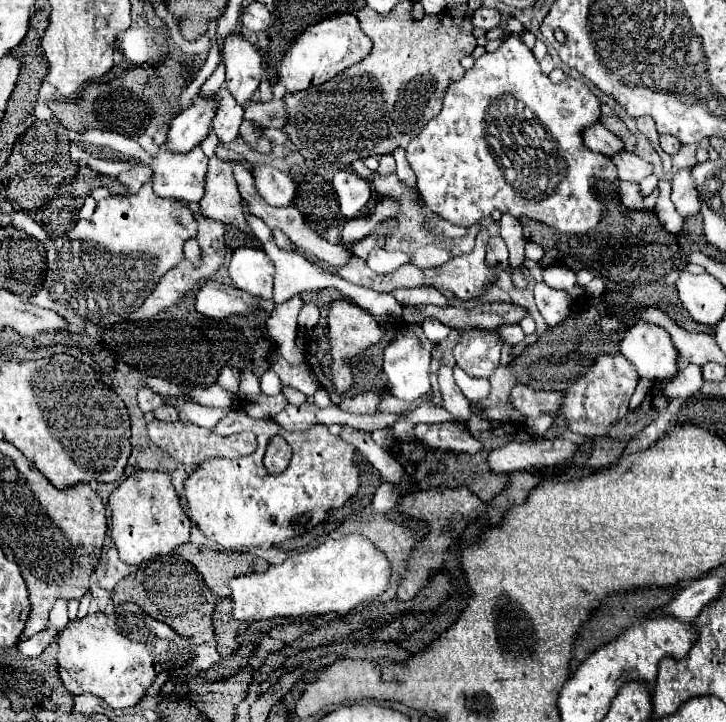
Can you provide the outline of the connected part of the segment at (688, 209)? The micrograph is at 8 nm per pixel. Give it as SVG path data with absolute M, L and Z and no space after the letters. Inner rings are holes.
M689 169L677 171L671 183L673 183L671 201L677 207L677 213L685 219L697 215L701 205L699 205L699 191L691 179L691 171Z

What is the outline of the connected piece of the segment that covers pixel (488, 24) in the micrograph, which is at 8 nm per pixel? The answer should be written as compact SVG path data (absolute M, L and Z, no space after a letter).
M479 7L479 9L473 13L473 17L471 17L471 25L487 31L487 29L491 29L491 27L497 27L499 19L501 19L499 11L487 9L487 7Z

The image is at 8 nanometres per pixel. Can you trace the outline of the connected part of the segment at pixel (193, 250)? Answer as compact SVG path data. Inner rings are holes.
M189 239L189 241L185 243L185 257L187 257L191 263L199 265L199 255L201 255L201 249L199 249L197 241L195 241L195 239Z

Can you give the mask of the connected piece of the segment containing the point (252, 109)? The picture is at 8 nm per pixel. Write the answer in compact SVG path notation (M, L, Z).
M273 99L269 103L249 103L245 107L245 121L251 121L259 127L275 127L281 129L287 121L287 113L281 99Z

